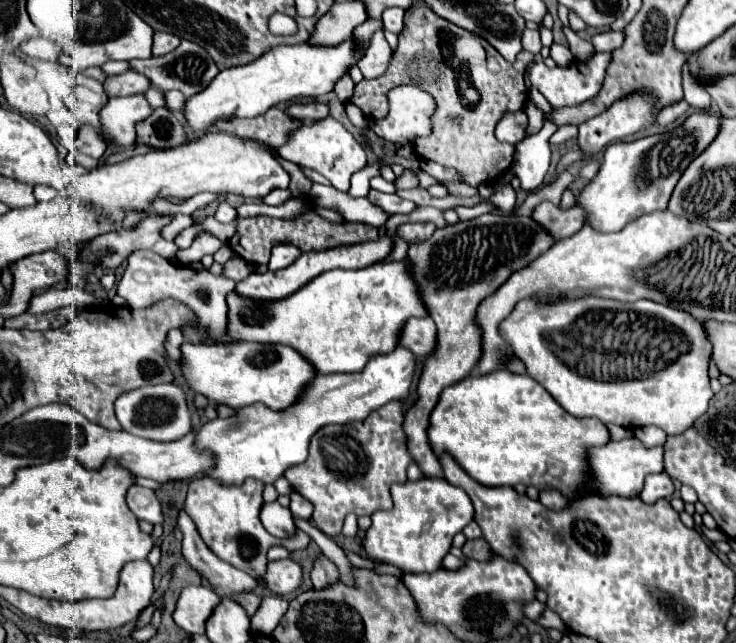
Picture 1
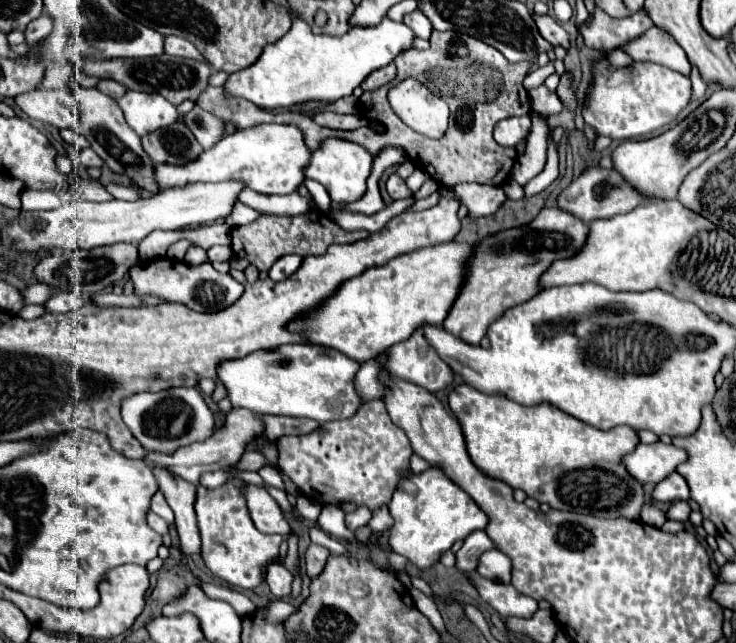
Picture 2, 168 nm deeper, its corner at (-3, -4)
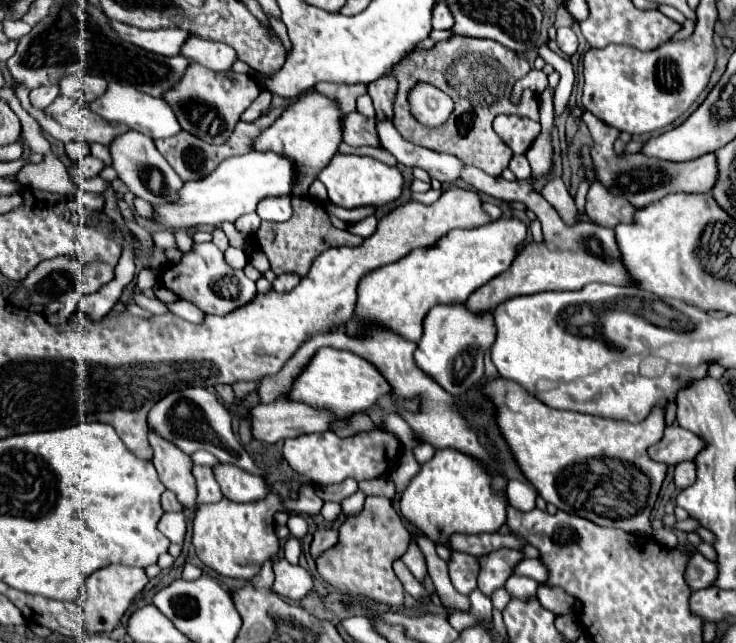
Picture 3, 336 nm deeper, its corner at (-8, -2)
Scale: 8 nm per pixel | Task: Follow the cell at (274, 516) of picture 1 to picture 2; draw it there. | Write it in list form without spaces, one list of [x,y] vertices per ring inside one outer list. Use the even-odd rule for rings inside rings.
[[[249,485],[247,491],[245,491],[245,499],[247,499],[247,507],[249,507],[249,513],[251,513],[251,519],[253,519],[255,527],[261,533],[285,535],[285,533],[291,531],[283,511],[279,509],[275,499],[263,487]]]

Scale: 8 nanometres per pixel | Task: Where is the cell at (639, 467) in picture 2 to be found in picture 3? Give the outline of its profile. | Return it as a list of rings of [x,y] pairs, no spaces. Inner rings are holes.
[[[670,425],[666,427],[664,439],[656,443],[648,453],[654,461],[664,461],[666,465],[678,465],[680,461],[692,461],[706,447],[706,441],[696,433],[680,427]]]

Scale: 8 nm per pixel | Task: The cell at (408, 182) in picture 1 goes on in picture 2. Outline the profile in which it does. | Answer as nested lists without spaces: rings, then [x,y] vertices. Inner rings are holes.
[[[415,169],[415,171],[409,175],[409,179],[407,179],[405,183],[407,183],[407,187],[411,189],[411,193],[415,193],[415,191],[417,191],[417,189],[419,189],[419,187],[421,187],[421,185],[427,181],[427,179],[429,179],[429,175],[427,175],[425,171]]]

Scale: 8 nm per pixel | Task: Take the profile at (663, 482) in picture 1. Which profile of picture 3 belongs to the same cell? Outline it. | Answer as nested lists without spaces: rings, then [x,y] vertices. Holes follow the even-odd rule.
[[[682,461],[682,463],[678,463],[676,471],[674,471],[674,483],[676,483],[676,487],[686,489],[694,481],[696,481],[696,463],[694,461]]]

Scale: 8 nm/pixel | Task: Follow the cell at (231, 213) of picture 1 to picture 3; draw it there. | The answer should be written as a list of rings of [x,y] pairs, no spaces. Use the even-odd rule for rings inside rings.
[[[266,197],[260,201],[256,213],[264,221],[288,221],[292,217],[290,197]]]

